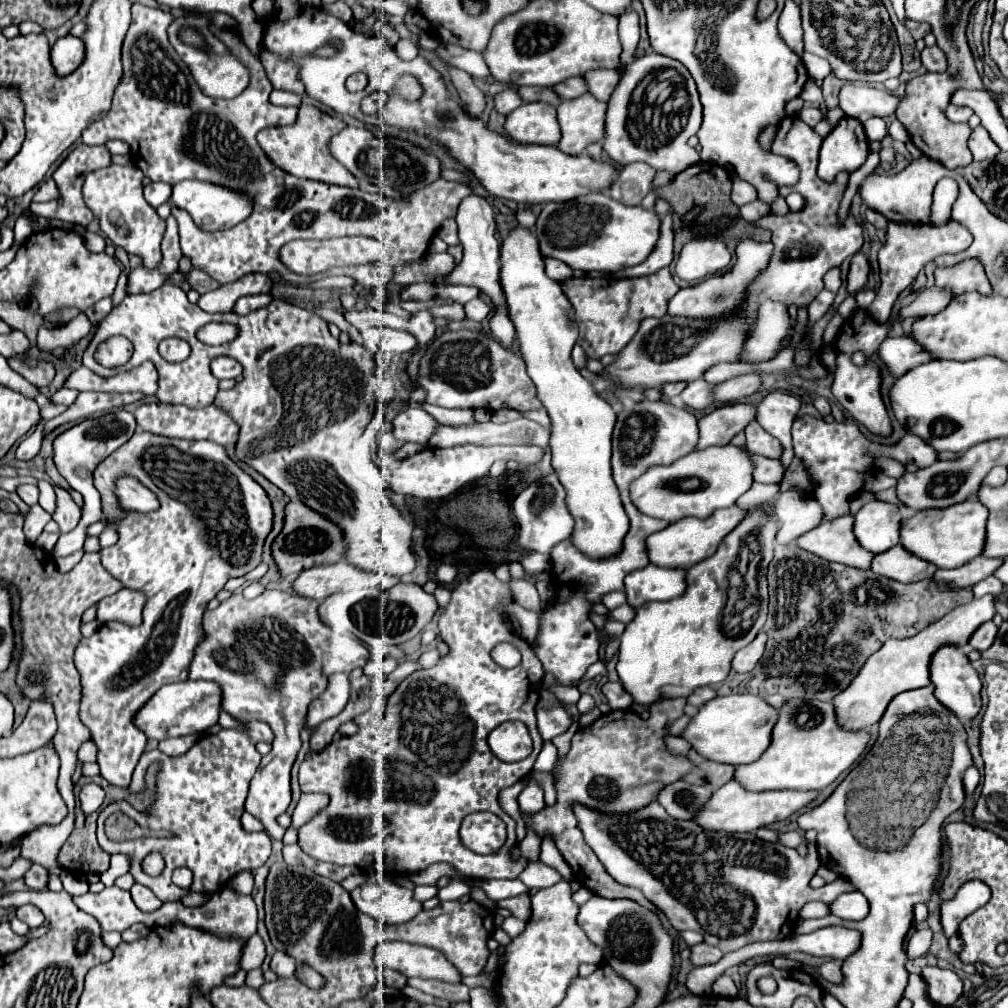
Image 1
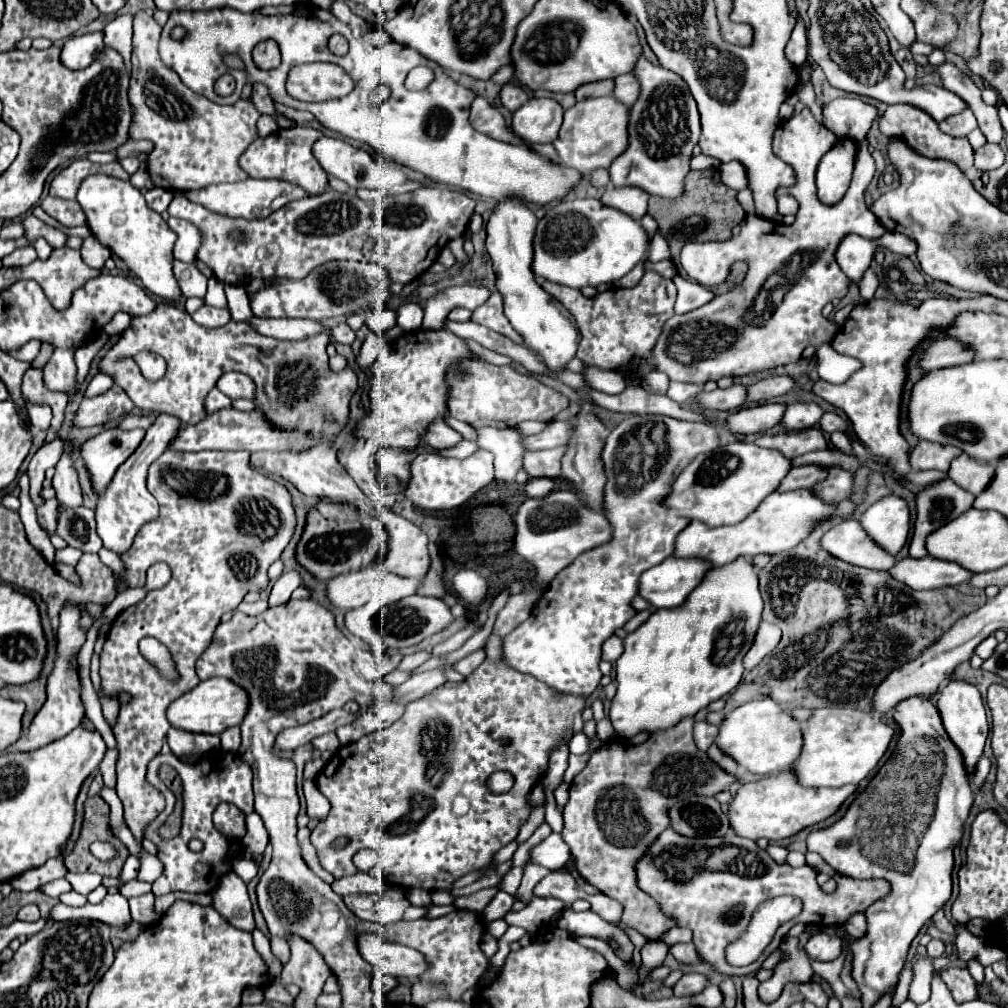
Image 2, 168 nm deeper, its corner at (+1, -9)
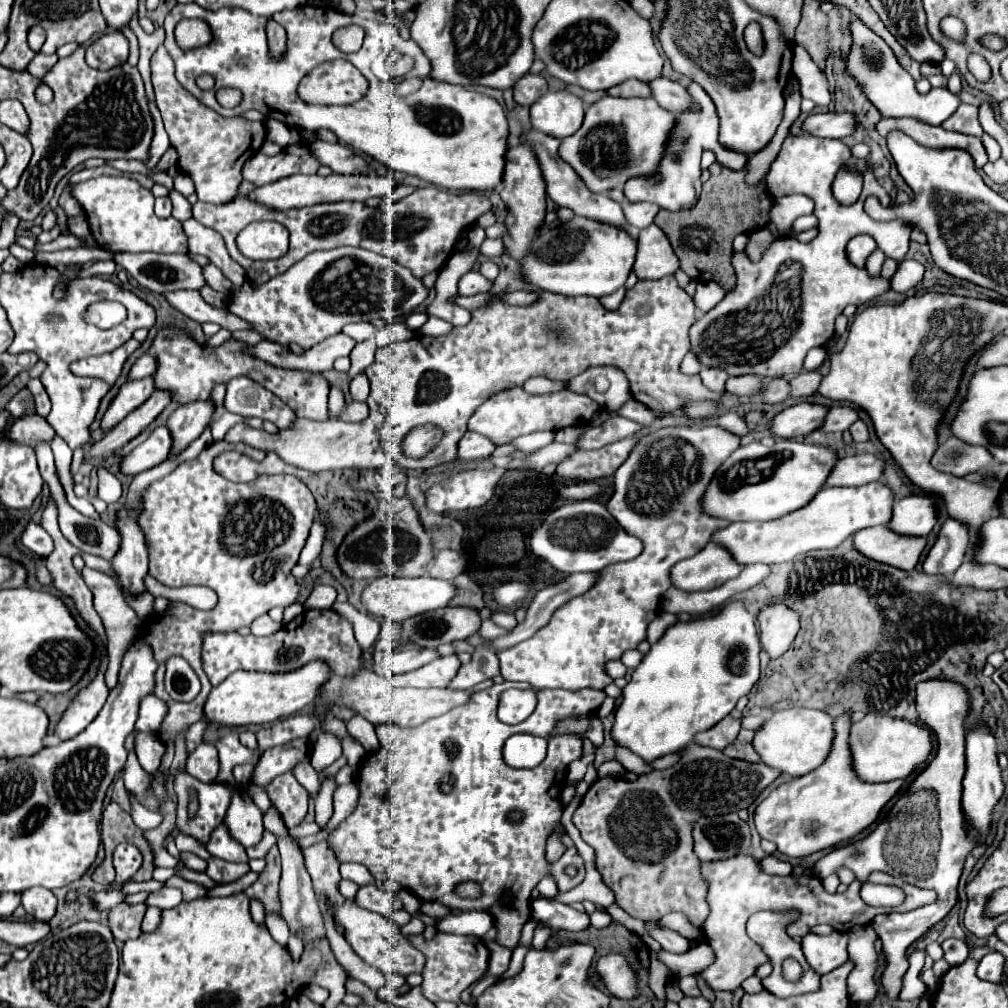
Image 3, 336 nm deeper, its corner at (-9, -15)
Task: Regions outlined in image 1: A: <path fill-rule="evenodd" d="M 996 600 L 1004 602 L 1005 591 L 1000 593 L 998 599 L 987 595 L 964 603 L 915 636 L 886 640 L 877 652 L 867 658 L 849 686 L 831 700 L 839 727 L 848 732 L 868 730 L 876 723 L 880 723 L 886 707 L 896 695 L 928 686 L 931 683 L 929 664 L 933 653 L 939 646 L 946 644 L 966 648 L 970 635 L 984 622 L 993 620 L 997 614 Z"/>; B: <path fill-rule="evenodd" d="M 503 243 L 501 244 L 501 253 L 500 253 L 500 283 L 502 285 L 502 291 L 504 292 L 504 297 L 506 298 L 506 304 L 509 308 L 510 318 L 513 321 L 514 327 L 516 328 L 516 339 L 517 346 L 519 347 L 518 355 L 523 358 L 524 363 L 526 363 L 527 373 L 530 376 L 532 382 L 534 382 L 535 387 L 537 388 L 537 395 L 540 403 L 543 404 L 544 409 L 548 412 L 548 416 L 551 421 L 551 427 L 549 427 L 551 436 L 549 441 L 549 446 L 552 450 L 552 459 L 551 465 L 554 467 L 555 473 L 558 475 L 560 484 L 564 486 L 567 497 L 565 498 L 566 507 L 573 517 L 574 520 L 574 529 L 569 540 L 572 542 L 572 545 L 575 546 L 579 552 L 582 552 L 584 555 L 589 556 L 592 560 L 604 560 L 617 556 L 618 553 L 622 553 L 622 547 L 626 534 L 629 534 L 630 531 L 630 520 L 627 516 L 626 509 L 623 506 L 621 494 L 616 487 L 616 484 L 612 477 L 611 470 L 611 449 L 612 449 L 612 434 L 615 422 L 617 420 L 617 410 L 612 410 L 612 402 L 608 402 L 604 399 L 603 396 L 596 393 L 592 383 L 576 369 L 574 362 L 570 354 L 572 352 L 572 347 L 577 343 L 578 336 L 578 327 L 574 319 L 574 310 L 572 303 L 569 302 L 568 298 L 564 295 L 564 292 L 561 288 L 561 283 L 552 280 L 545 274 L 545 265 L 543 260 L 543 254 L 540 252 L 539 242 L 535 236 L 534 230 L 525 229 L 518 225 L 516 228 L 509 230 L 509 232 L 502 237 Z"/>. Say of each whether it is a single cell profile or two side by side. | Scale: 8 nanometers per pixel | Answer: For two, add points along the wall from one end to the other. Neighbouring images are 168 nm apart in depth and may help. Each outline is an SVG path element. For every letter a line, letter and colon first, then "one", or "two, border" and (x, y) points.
A: one
B: one

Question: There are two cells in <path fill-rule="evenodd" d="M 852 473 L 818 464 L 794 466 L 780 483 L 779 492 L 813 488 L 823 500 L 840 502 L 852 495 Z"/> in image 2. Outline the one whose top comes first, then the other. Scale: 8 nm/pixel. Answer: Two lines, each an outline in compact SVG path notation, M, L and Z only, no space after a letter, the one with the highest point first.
M807 464L794 466L788 476L780 483L779 492L794 491L801 488L812 488L825 481L829 474L828 466Z
M828 467L829 474L825 481L814 485L813 492L823 500L840 502L852 495L852 473L835 467Z

